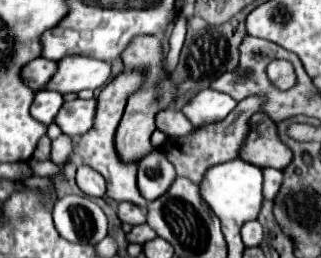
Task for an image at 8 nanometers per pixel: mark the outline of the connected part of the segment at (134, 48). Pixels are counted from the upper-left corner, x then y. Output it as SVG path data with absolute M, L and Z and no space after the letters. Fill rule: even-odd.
M158 35L136 37L128 45L128 49L122 53L122 61L128 69L140 71L144 75L144 83L138 91L134 91L128 97L124 117L122 117L118 131L116 131L116 149L118 149L118 155L122 157L122 161L138 161L140 157L144 157L152 151L150 135L156 129L156 123L154 123L156 113L164 111L164 109L174 109L174 101L178 97L178 83L164 69L166 53L162 49L162 37L158 37Z

